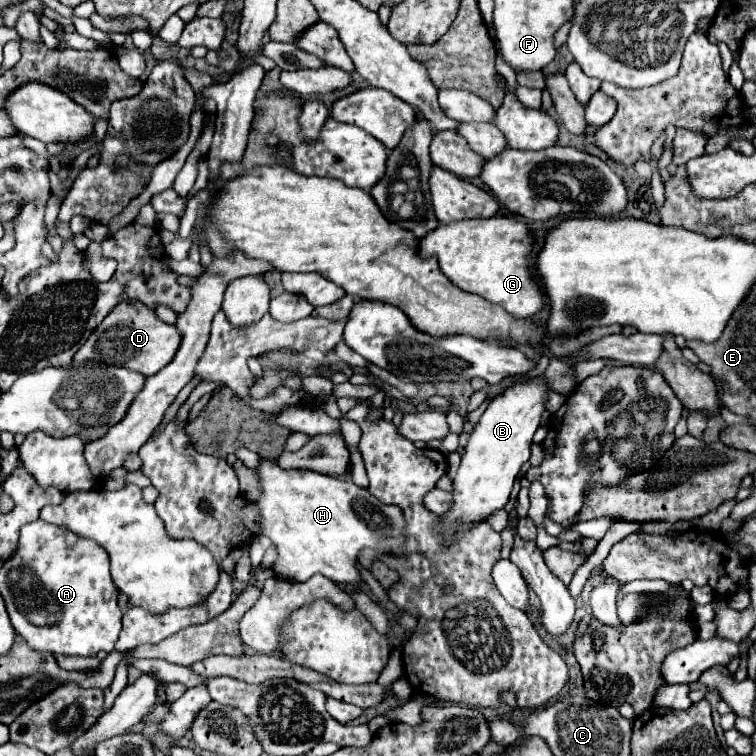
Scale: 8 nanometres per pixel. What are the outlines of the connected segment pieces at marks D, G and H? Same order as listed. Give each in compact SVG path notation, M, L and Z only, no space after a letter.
M124 300L112 308L112 312L104 318L100 326L96 326L88 342L84 342L84 346L74 354L72 364L98 360L106 362L108 366L120 366L140 372L144 376L152 376L174 358L178 346L180 346L180 332L176 330L176 326L160 322L154 310L150 310L144 304Z
M492 216L492 218L478 218L478 220L476 218L466 218L466 220L450 222L450 224L440 222L438 230L430 230L418 242L418 256L420 258L434 256L438 260L438 266L440 266L442 274L448 276L448 280L454 286L458 286L464 292L482 296L490 304L502 306L514 318L530 318L532 314L536 314L544 306L542 290L540 290L538 282L534 280L532 262L528 260L530 252L532 252L530 230L526 228L524 222L518 222L518 220L512 220L512 218L506 218L506 216Z
M260 460L258 472L262 486L262 496L258 498L260 526L264 536L268 536L278 548L278 560L272 568L276 576L290 582L306 582L310 576L320 572L336 584L362 588L364 580L358 570L358 554L362 548L390 548L392 554L404 558L404 514L400 514L400 506L384 506L378 498L372 498L366 488L360 488L350 480L312 470L282 470L274 460Z

